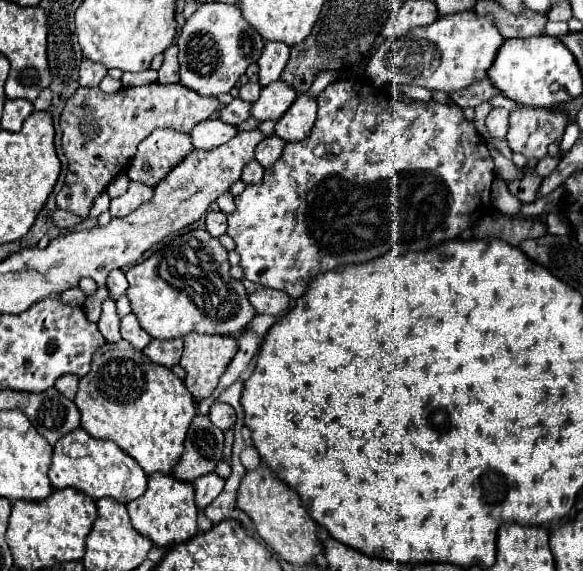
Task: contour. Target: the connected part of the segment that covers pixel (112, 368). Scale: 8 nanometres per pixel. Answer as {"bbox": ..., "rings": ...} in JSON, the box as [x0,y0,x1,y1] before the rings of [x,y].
{"bbox":[75,341,195,473],"rings":[[[127,341],[105,343],[93,355],[91,371],[79,379],[75,405],[81,413],[81,427],[97,439],[115,441],[125,453],[129,453],[145,473],[169,473],[183,453],[183,441],[191,419],[195,417],[195,399],[185,389],[183,381],[167,367],[155,365],[143,351],[133,349]]]}

